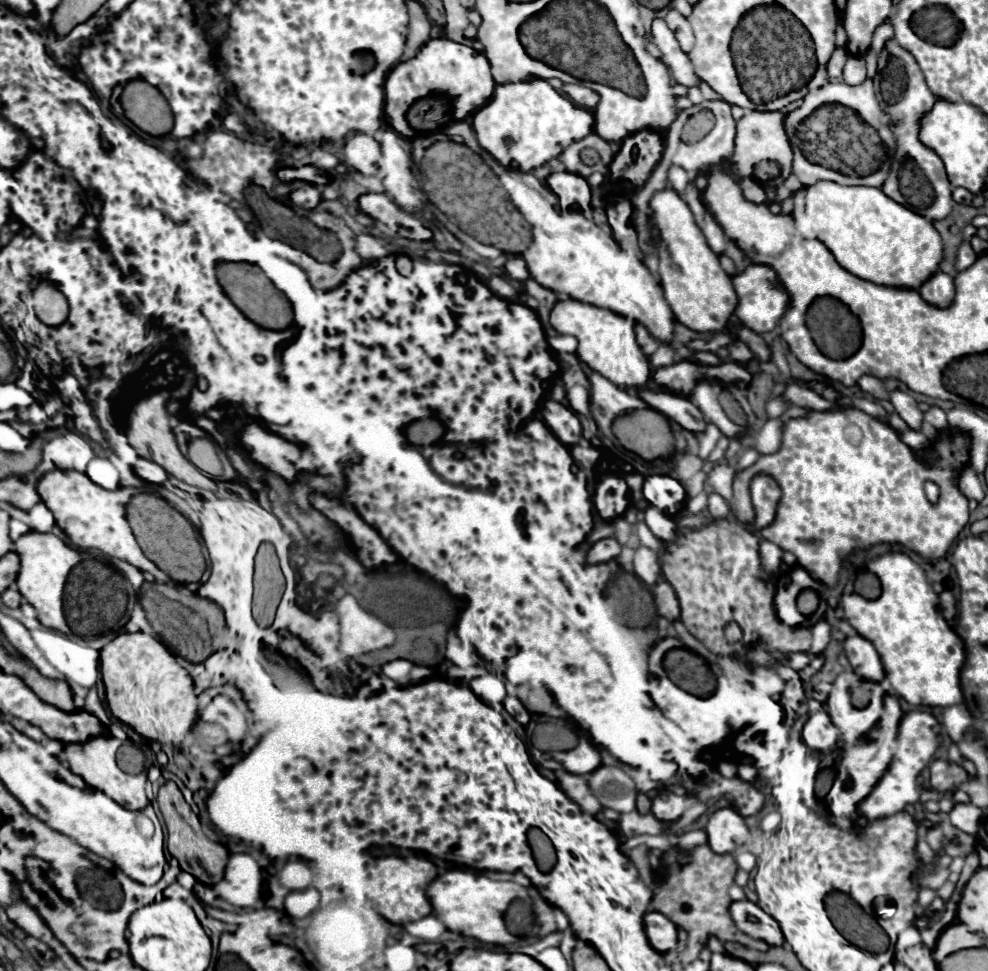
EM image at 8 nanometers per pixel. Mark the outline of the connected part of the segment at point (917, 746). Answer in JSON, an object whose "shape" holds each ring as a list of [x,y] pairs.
{"shape":[[[912,710],[904,716],[900,724],[900,736],[898,736],[898,748],[894,752],[892,764],[882,776],[882,780],[874,786],[874,790],[860,802],[860,814],[868,820],[878,820],[884,816],[892,816],[900,810],[904,810],[906,804],[918,802],[918,786],[916,778],[926,768],[926,764],[932,760],[936,746],[938,746],[938,734],[940,734],[940,722],[934,714],[924,710]]]}

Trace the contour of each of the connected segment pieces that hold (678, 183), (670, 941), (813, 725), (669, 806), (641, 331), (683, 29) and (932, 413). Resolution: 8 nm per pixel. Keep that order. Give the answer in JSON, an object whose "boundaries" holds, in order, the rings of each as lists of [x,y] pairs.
{"boundaries":[[[[680,166],[670,168],[668,182],[670,182],[672,190],[676,190],[678,194],[684,194],[684,188],[688,186],[688,180],[690,180],[690,176],[688,176],[688,172],[684,168],[680,168]]],[[[654,912],[654,948],[668,952],[678,942],[678,928],[660,912]]],[[[816,712],[802,728],[802,740],[812,752],[830,752],[840,742],[840,730],[832,724],[826,712]]],[[[660,790],[652,800],[652,814],[660,822],[676,822],[684,814],[684,798],[668,790]]],[[[636,324],[636,340],[638,340],[638,346],[642,348],[642,352],[644,352],[646,356],[650,356],[652,352],[656,352],[656,348],[660,346],[660,342],[654,340],[642,324]]],[[[670,8],[668,14],[666,14],[666,24],[676,34],[682,52],[688,54],[694,48],[694,34],[692,34],[692,28],[690,28],[688,20],[676,8]]],[[[932,406],[924,413],[924,422],[932,424],[936,429],[946,429],[949,427],[946,412],[937,406]]]]}

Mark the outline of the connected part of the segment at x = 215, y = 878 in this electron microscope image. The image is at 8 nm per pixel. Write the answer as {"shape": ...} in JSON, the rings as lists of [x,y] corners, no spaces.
{"shape":[[[166,782],[160,792],[158,792],[158,806],[160,806],[160,812],[164,816],[164,822],[166,822],[166,830],[168,830],[168,840],[166,840],[166,848],[168,852],[178,860],[180,868],[188,874],[192,874],[198,882],[206,884],[206,886],[214,886],[218,884],[222,878],[224,878],[224,870],[226,870],[226,864],[228,864],[228,858],[230,858],[230,852],[218,844],[218,842],[212,842],[212,840],[206,840],[204,836],[200,836],[186,820],[184,816],[180,814],[180,806],[186,808],[186,804],[182,802],[182,796],[176,796],[180,794],[178,786],[174,782]]]}

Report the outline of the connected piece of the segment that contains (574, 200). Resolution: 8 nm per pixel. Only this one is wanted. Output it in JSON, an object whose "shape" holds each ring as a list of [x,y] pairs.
{"shape":[[[556,172],[546,178],[546,186],[558,196],[558,204],[560,204],[562,212],[578,210],[578,212],[584,212],[584,216],[586,216],[586,212],[590,210],[590,188],[582,176],[576,176],[570,172]]]}

